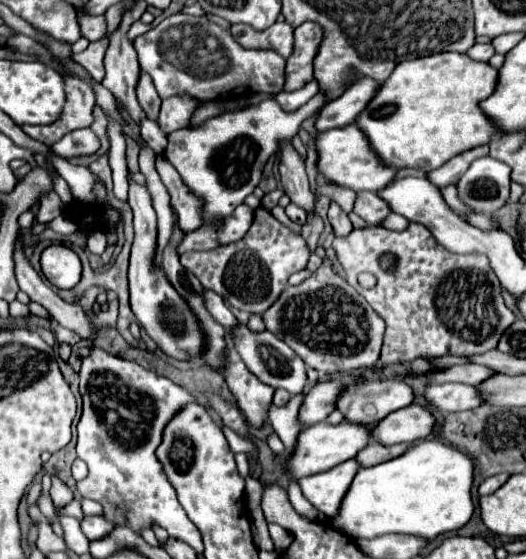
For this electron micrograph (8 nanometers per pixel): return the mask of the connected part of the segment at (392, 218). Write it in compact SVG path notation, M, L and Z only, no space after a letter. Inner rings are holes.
M392 212L385 220L381 222L381 226L388 230L402 231L409 225L409 220L405 217Z

